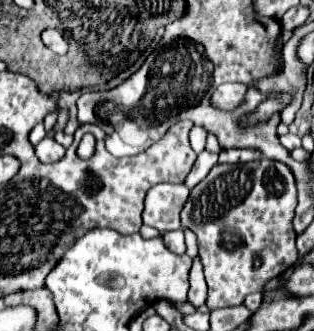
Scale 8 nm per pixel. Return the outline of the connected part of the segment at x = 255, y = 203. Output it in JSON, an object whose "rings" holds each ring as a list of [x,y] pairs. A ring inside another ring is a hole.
{"rings":[[[261,158],[261,160],[253,160],[253,162],[245,162],[245,164],[215,164],[211,168],[211,172],[201,180],[199,186],[195,186],[181,210],[181,226],[183,228],[189,228],[195,236],[197,236],[197,244],[199,244],[199,260],[203,264],[203,271],[208,288],[207,306],[211,310],[217,310],[217,308],[227,308],[227,306],[239,306],[243,304],[245,296],[251,294],[251,292],[261,292],[263,284],[267,280],[271,280],[273,276],[279,276],[283,272],[287,272],[295,262],[297,262],[297,248],[295,248],[295,230],[291,228],[291,220],[295,216],[295,206],[297,206],[297,182],[295,182],[295,176],[291,172],[291,168],[283,162],[273,162],[273,160],[267,160],[267,158]],[[253,256],[261,256],[263,258],[263,264],[259,268],[253,268]]]}

